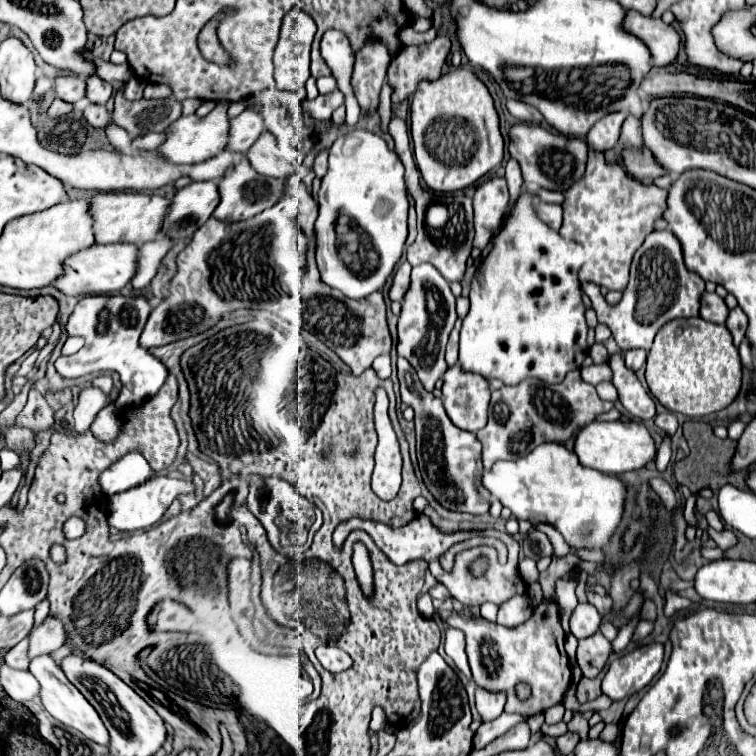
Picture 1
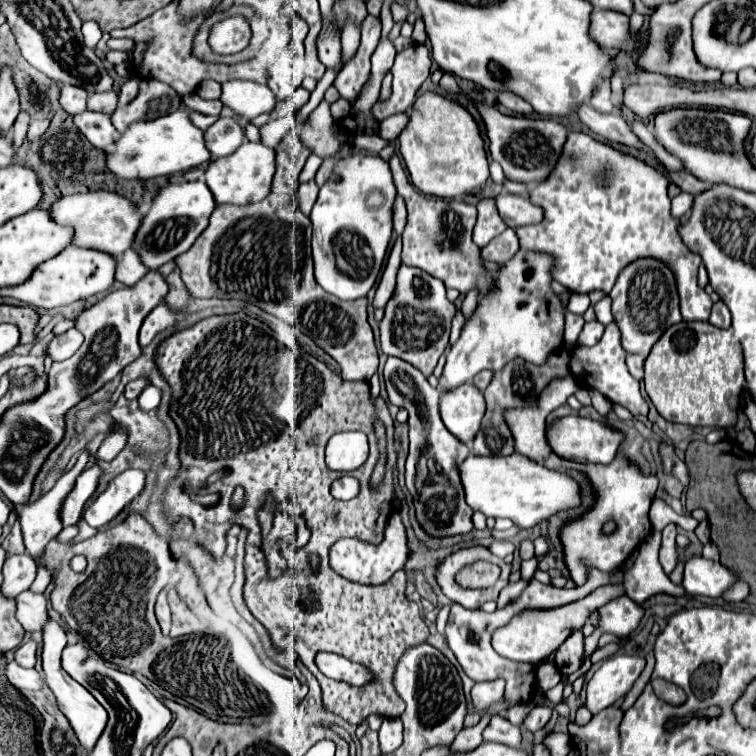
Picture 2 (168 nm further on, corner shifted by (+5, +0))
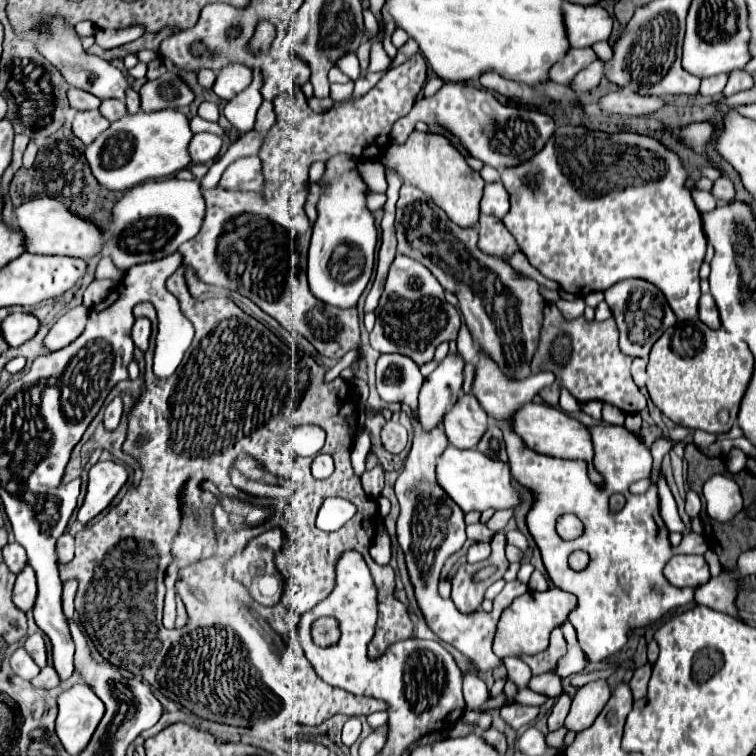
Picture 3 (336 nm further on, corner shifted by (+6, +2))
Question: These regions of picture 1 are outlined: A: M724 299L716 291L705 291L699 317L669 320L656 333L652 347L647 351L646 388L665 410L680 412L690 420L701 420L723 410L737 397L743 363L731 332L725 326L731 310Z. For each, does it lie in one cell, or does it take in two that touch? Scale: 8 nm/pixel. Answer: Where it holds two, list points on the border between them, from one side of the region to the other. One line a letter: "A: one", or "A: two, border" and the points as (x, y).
A: two, border (699, 317), (714, 323), (724, 324)

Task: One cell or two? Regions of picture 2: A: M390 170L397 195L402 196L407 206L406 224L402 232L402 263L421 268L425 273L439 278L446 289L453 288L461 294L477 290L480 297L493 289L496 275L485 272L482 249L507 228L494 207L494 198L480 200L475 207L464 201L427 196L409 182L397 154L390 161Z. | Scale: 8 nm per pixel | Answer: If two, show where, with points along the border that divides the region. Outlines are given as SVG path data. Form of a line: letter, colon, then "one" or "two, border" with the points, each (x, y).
A: two, border (476, 206), (477, 216), (471, 237), (481, 249)

